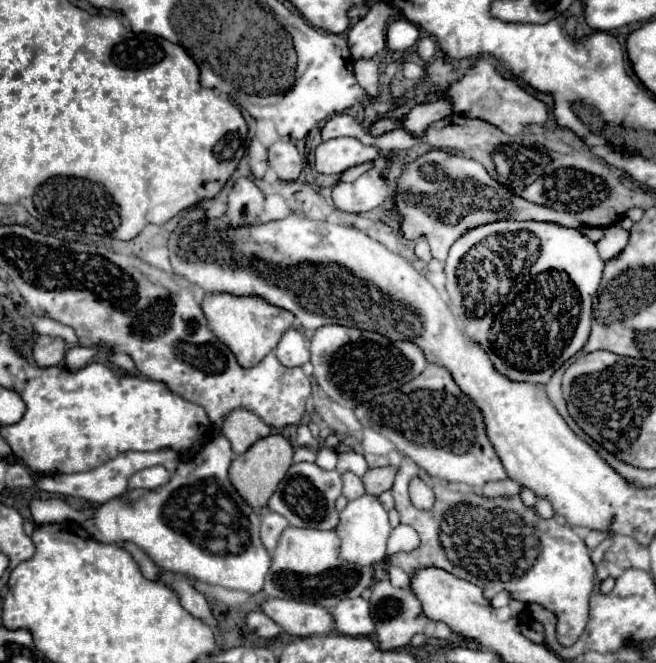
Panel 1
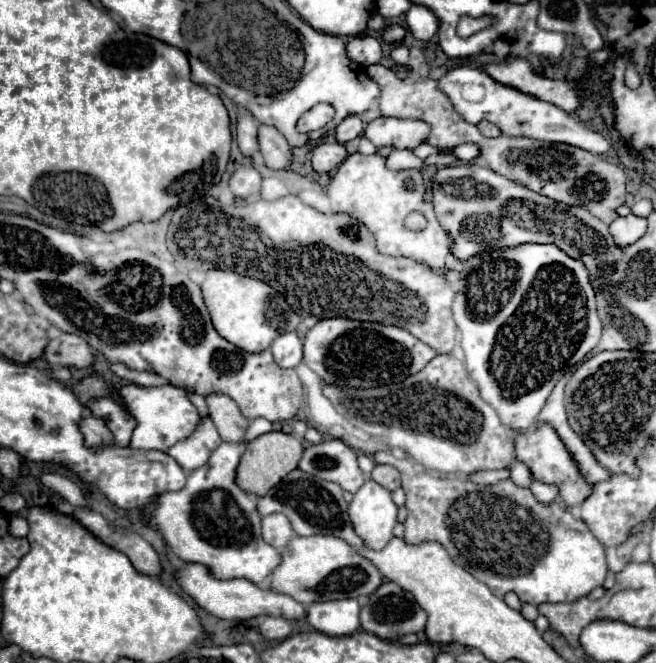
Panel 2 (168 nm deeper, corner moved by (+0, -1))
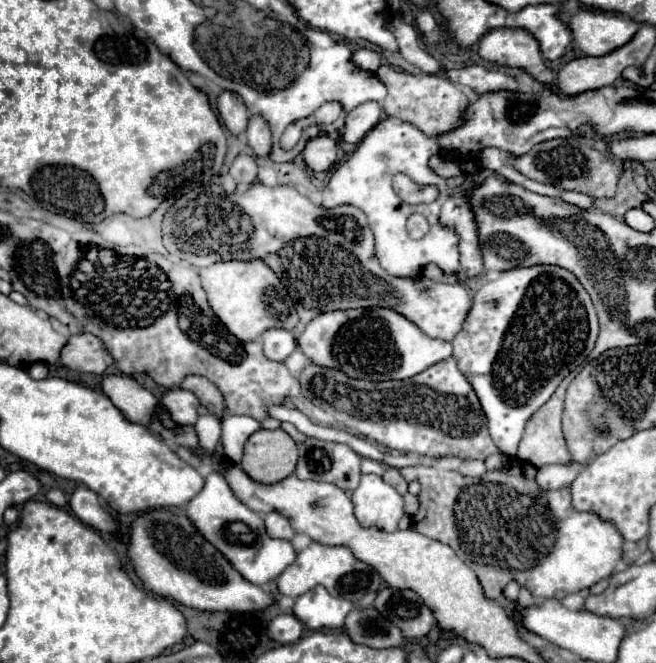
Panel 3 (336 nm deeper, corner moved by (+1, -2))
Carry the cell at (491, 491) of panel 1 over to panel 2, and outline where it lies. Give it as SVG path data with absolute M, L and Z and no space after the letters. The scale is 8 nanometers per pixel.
M486 470L486 472L476 472L476 474L470 476L472 482L482 484L482 486L492 486L492 484L508 480L508 478L510 478L508 470Z

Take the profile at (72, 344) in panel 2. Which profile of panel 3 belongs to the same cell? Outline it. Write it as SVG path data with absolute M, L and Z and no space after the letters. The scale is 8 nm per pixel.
M87 333L69 337L69 343L63 347L61 361L67 365L67 369L95 375L103 375L107 367L113 365L109 351L103 347L103 341Z

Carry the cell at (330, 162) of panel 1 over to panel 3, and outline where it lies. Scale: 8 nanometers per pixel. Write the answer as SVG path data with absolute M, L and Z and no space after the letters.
M319 135L311 141L307 141L303 149L303 159L311 171L327 171L337 157L337 145L331 137Z

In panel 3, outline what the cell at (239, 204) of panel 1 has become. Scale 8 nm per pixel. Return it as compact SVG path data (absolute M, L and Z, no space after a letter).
M239 155L231 165L231 175L237 183L251 185L257 179L257 163L249 155Z

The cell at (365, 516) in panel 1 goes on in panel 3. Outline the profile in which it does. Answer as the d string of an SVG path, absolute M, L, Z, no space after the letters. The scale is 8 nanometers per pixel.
M363 475L351 499L355 517L363 527L377 525L385 531L395 531L403 517L403 497L379 475Z

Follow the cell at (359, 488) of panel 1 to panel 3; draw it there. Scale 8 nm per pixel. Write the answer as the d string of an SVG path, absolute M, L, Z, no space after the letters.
M307 437L299 447L299 463L295 475L333 483L343 491L353 491L361 477L361 455L341 443L327 443Z

